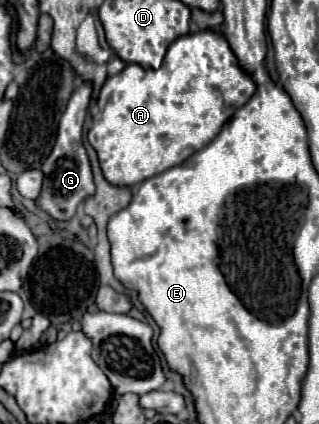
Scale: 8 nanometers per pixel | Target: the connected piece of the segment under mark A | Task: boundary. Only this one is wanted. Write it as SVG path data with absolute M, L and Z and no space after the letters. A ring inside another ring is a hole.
M192 31L184 37L178 37L168 47L160 69L126 65L124 71L106 79L98 97L100 113L94 117L88 141L96 149L102 173L104 177L108 177L108 181L112 181L112 185L134 187L136 183L154 177L156 173L180 165L192 153L208 145L216 137L216 133L220 133L222 125L232 117L232 113L242 107L254 91L256 83L252 81L252 75L242 69L240 61L236 59L226 37L220 31Z

